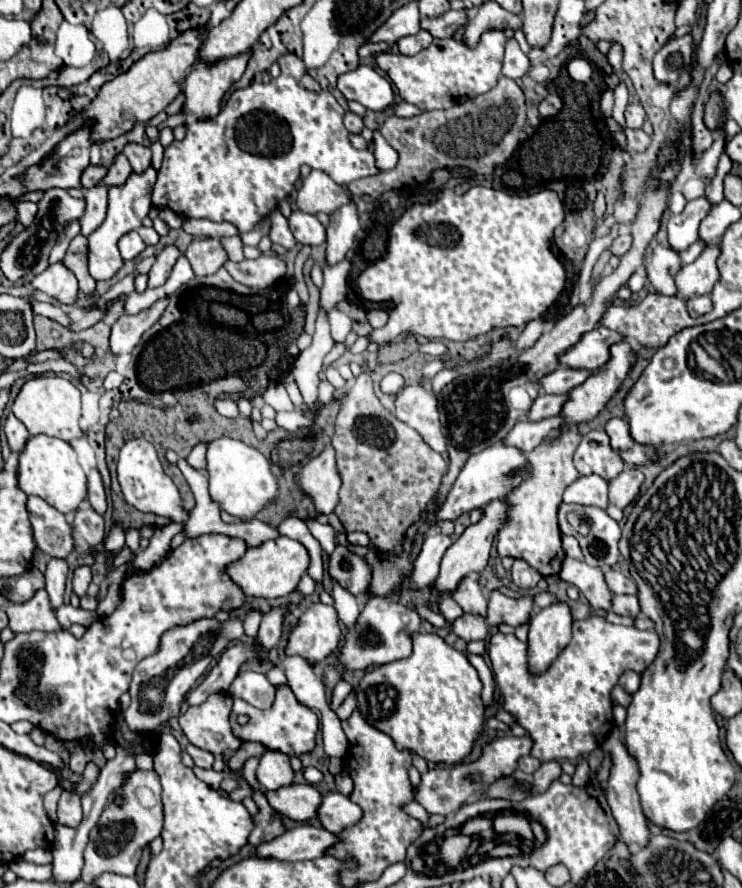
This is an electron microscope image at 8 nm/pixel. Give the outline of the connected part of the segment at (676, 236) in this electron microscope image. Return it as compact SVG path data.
M700 197L696 201L688 201L686 209L680 215L668 219L668 243L672 251L680 253L698 239L698 225L710 209L712 205L704 197Z

